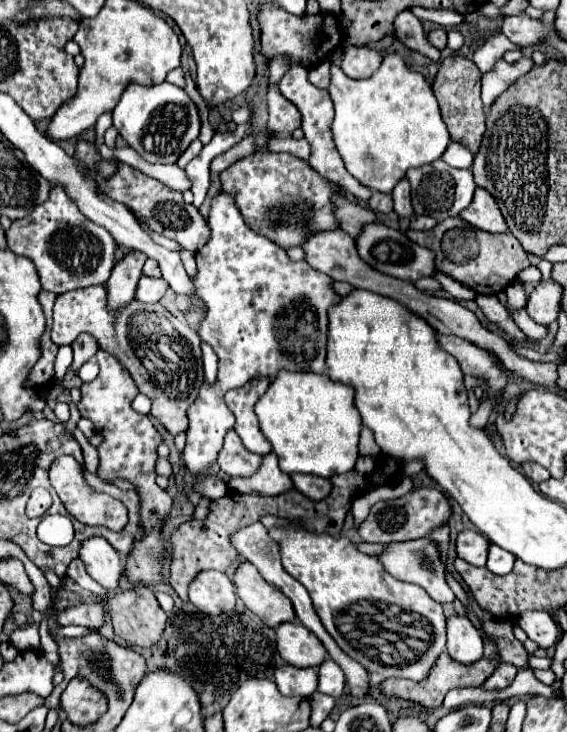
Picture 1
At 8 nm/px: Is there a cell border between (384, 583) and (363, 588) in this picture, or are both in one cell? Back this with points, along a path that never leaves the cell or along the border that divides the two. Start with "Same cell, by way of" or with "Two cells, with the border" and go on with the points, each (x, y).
Same cell, by way of (372, 581)

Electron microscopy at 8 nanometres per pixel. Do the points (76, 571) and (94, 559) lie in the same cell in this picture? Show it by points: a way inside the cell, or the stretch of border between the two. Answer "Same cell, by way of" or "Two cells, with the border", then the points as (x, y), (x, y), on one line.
Two cells, with the border (78, 558), (83, 561), (90, 578), (103, 585), (104, 590), (108, 593)

